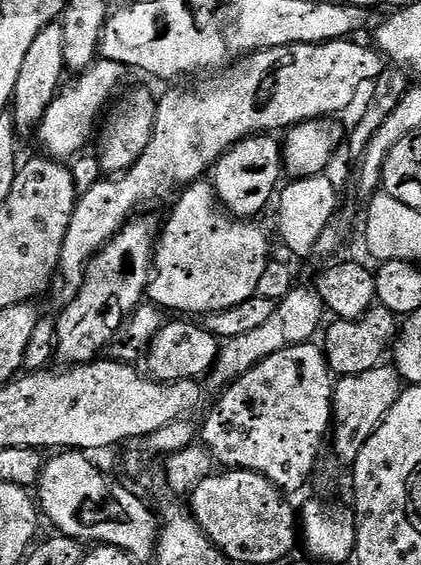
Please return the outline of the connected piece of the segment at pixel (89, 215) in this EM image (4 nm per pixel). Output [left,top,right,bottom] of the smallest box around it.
[58,40,385,288]

